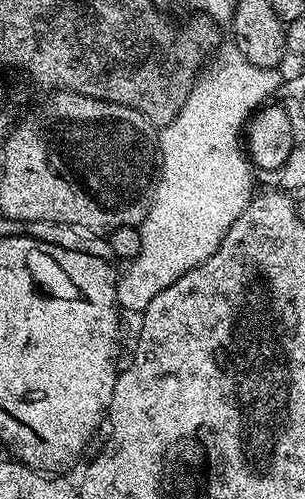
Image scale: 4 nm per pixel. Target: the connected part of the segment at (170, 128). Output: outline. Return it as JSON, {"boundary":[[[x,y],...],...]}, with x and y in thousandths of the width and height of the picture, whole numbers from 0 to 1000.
{"boundary":[[[741,86],[682,138],[685,130],[672,142],[652,144],[649,160],[577,238],[528,253],[518,277],[525,345],[505,375],[505,405],[459,453],[452,513],[410,533],[413,549],[403,545],[387,559],[387,609],[410,625],[416,619],[443,631],[462,629],[538,575],[564,575],[564,567],[630,543],[630,535],[679,523],[721,495],[748,455],[787,439],[820,405],[826,331],[793,273],[836,224],[895,196],[885,192],[908,178],[915,184],[928,176],[931,154],[911,138],[846,138],[813,126],[764,86]]]}

